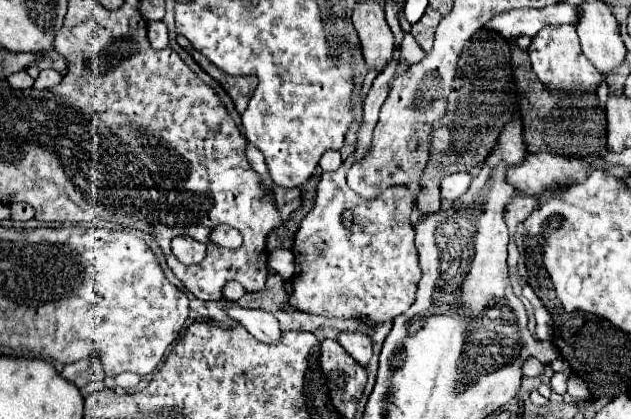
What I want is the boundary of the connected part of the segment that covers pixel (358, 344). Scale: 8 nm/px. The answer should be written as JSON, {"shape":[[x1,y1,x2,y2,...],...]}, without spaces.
{"shape":[[355,330,355,332,339,332,339,344,365,368,369,364,369,358,373,354,373,342,367,334]]}

